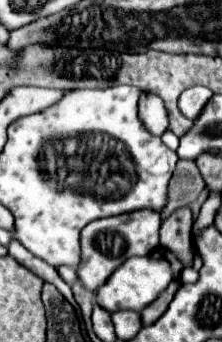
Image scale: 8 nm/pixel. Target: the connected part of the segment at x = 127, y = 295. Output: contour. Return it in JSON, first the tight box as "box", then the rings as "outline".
{"box":[97,246,185,312],"outline":[[[159,246],[157,250],[153,250],[149,256],[129,258],[97,290],[97,304],[103,306],[109,312],[117,312],[117,310],[135,310],[135,312],[141,312],[145,306],[149,306],[169,286],[169,282],[173,282],[175,278],[181,276],[183,268],[185,268],[183,262],[173,252],[169,252],[163,246]]]}

